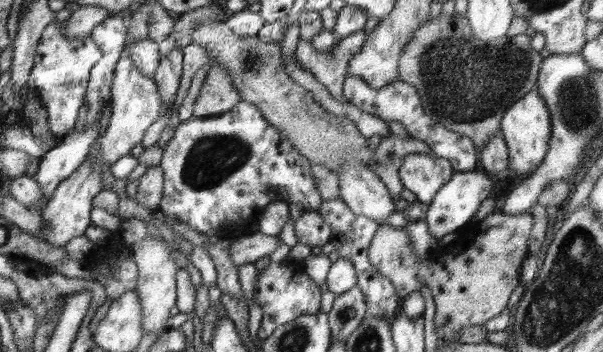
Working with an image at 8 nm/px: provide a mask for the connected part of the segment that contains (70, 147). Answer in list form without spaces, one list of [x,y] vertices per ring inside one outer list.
[[[99,120],[83,131],[71,131],[63,136],[62,142],[40,157],[39,169],[33,179],[39,183],[45,199],[49,199],[55,189],[77,171],[77,167],[90,155],[98,135]]]

